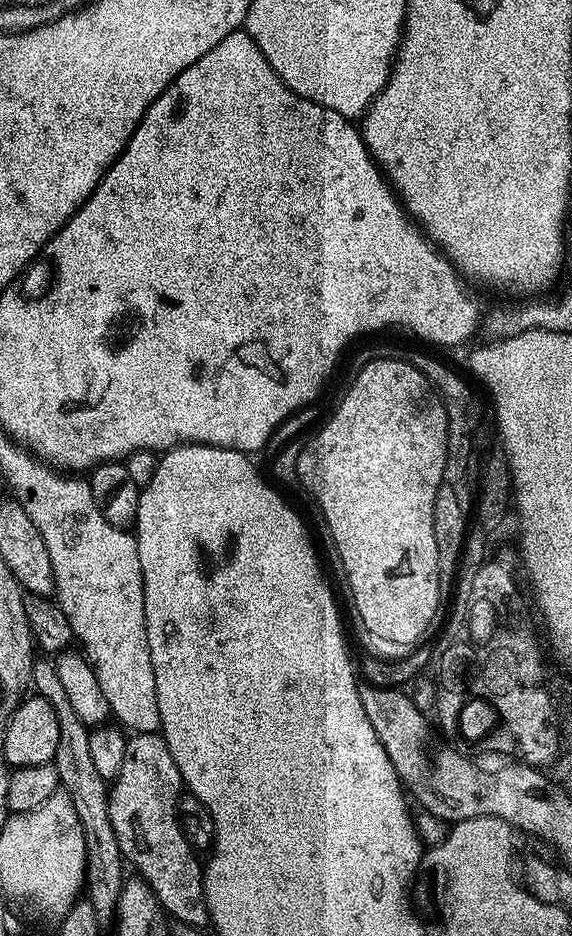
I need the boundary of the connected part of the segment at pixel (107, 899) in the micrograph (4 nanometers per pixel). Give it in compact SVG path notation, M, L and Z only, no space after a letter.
M61 748L56 751L55 766L58 774L63 778L62 784L70 793L72 803L75 804L80 820L84 823L87 839L90 841L88 862L86 865L86 900L92 905L97 914L108 913L120 900L120 864L122 857L118 838L114 838L114 826L110 822L108 813L108 793L106 780L98 774L91 761L90 748Z

